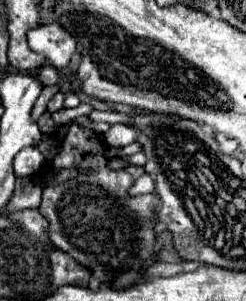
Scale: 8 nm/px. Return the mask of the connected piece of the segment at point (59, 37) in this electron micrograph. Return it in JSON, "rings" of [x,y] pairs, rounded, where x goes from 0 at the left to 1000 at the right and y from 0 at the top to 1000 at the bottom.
{"rings":[[[228,73],[122,93],[106,133],[130,173],[179,186],[195,213],[228,213],[236,226],[268,226],[309,173],[309,133]]]}

